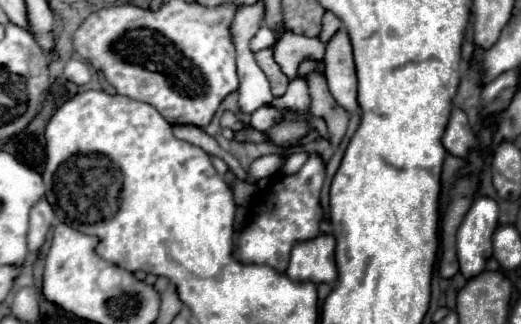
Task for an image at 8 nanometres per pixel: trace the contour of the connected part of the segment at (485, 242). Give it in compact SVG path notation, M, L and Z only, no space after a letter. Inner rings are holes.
M478 196L468 214L464 216L460 228L458 228L458 244L456 244L456 250L458 250L458 264L460 264L460 272L464 278L474 278L478 276L480 272L484 272L484 266L486 266L486 260L490 260L492 256L492 234L498 226L498 204L492 200L492 198L486 198L486 196Z

